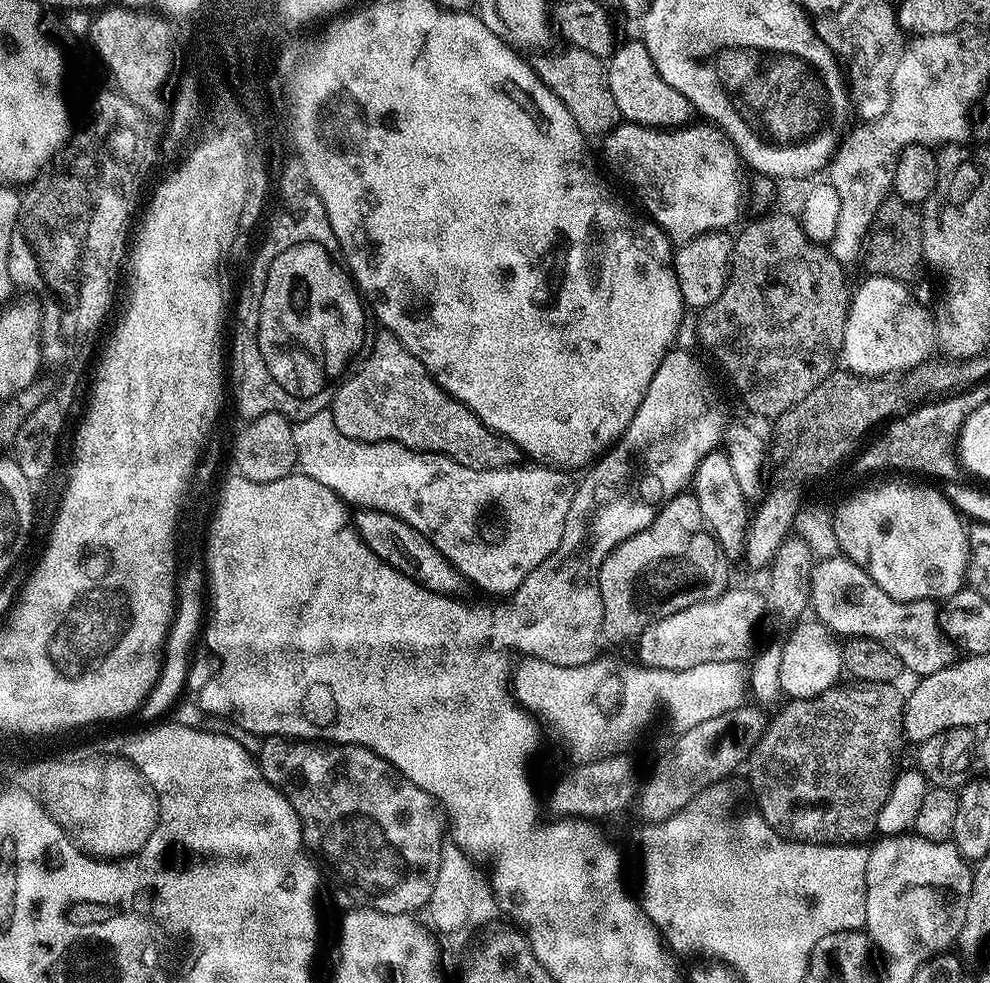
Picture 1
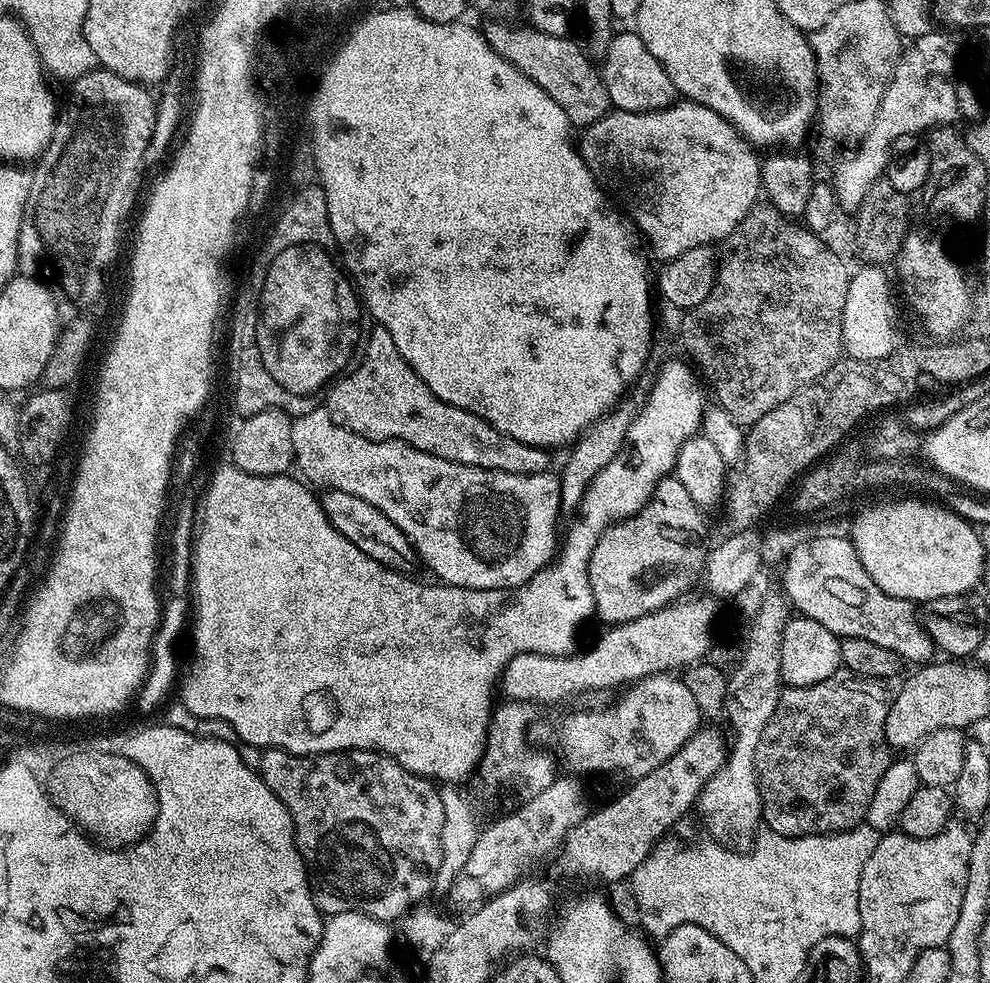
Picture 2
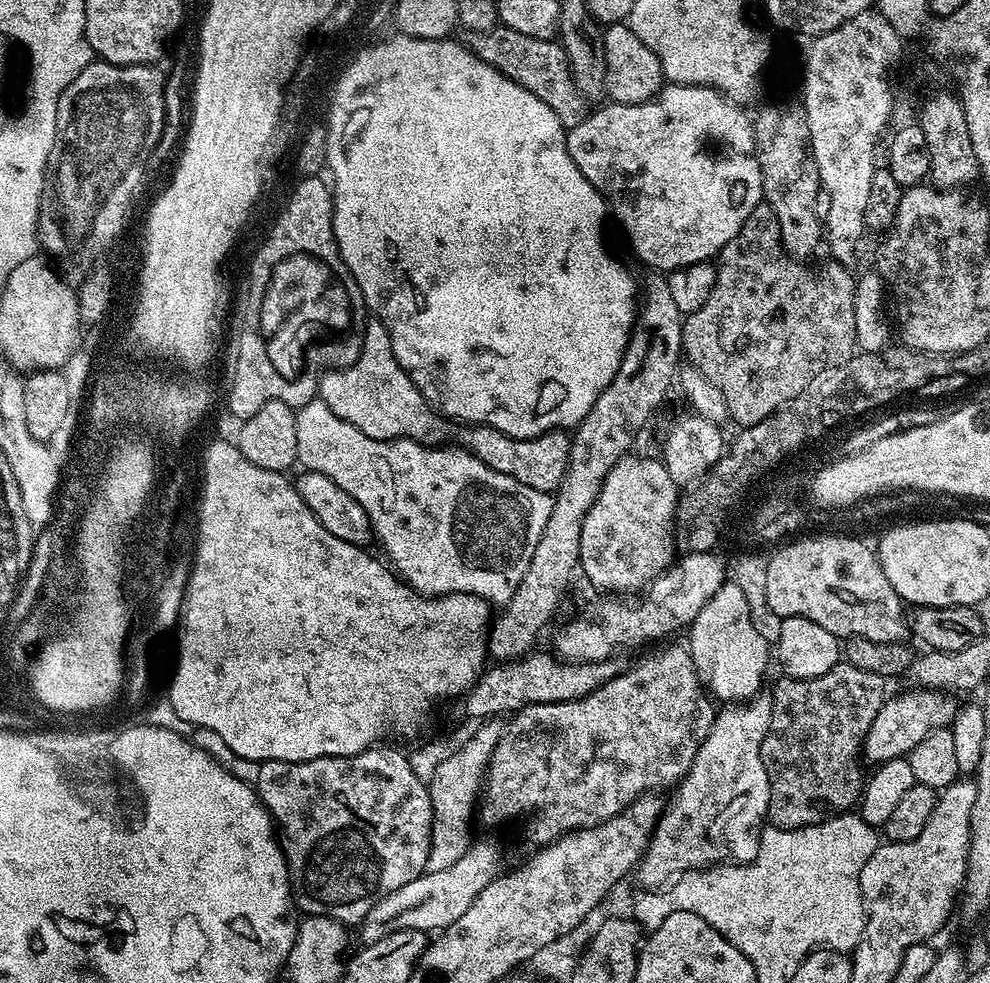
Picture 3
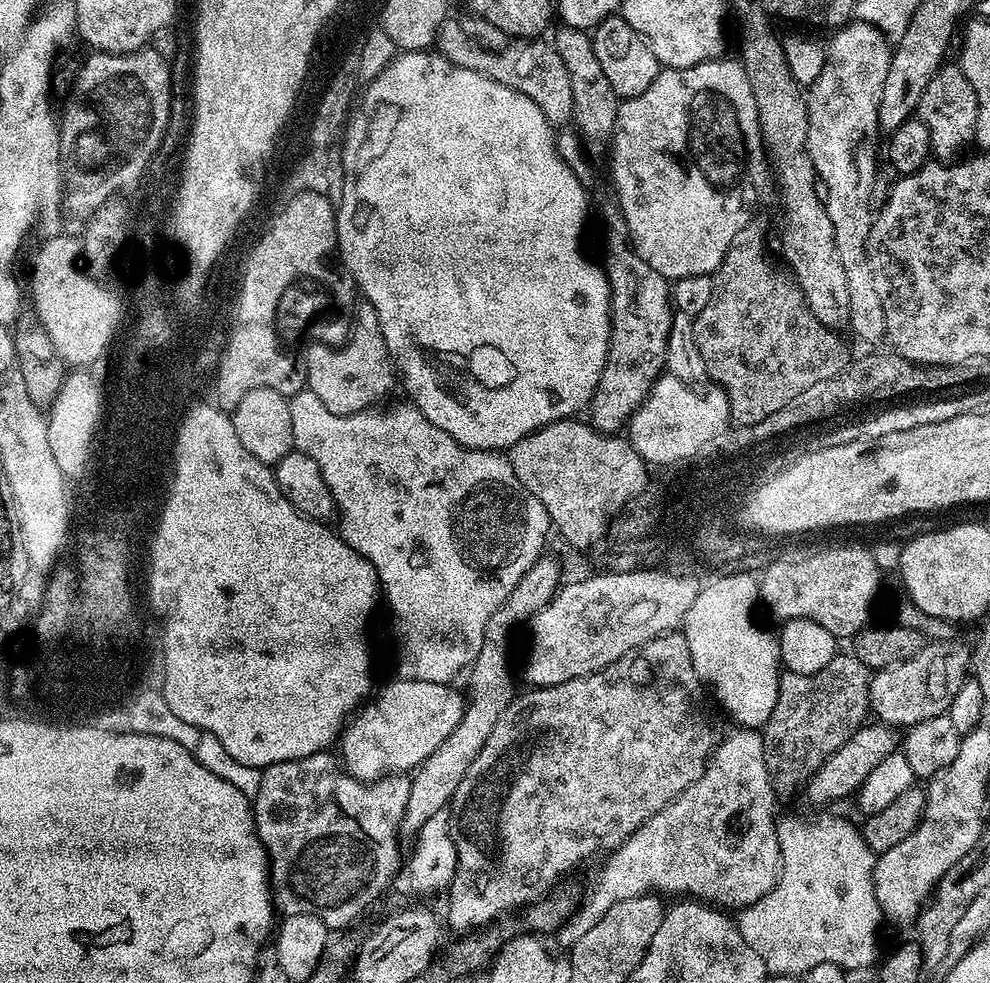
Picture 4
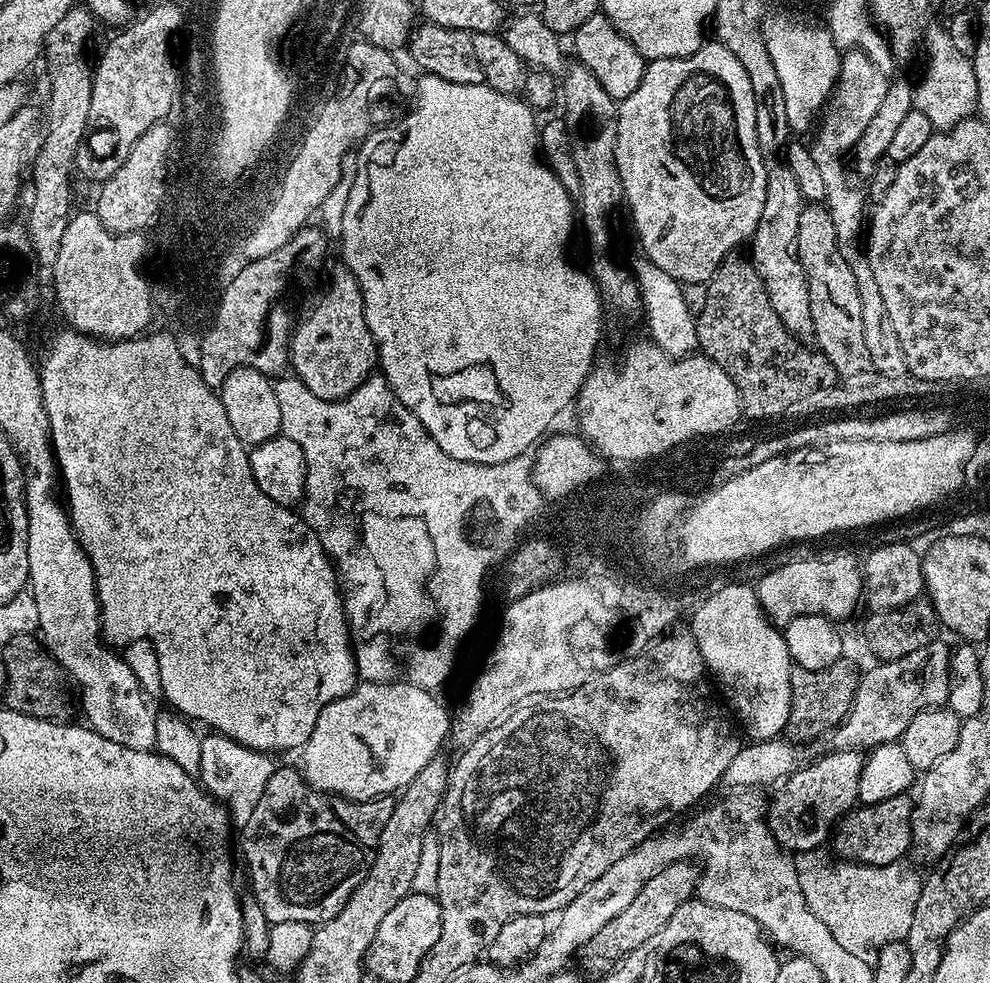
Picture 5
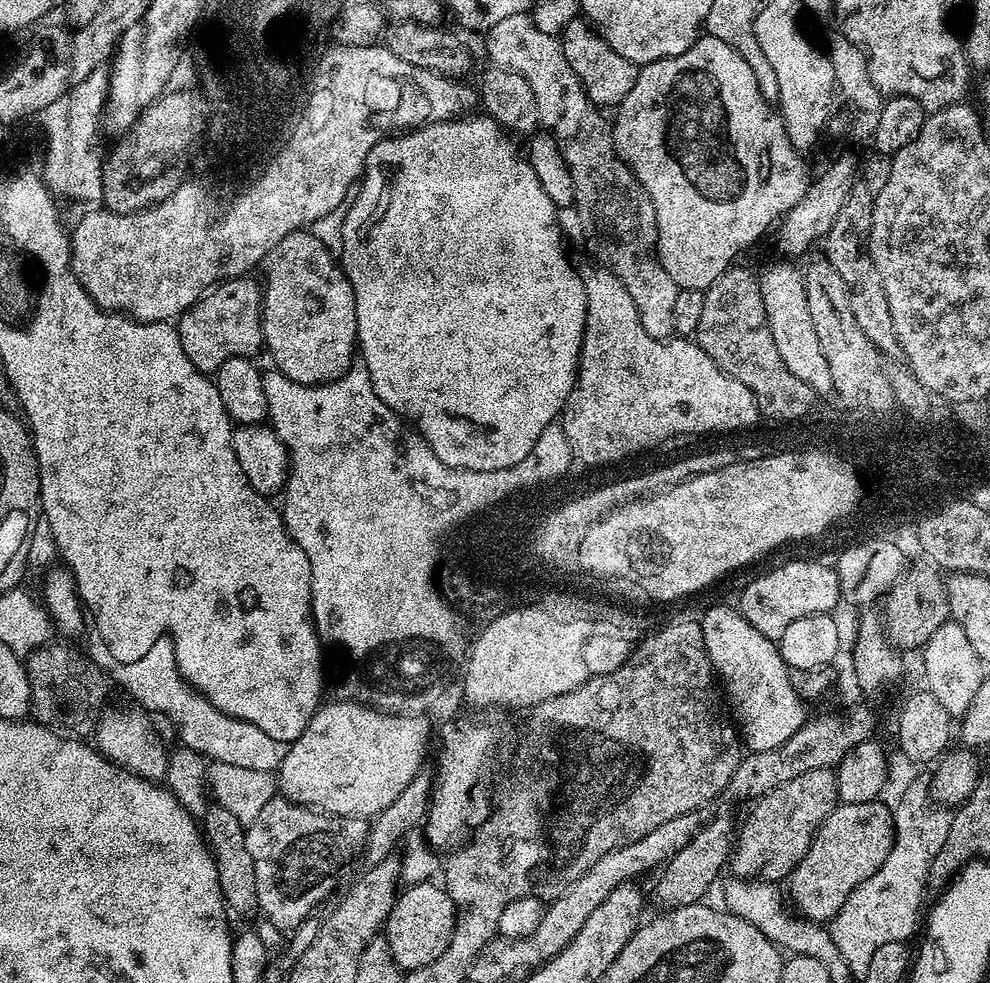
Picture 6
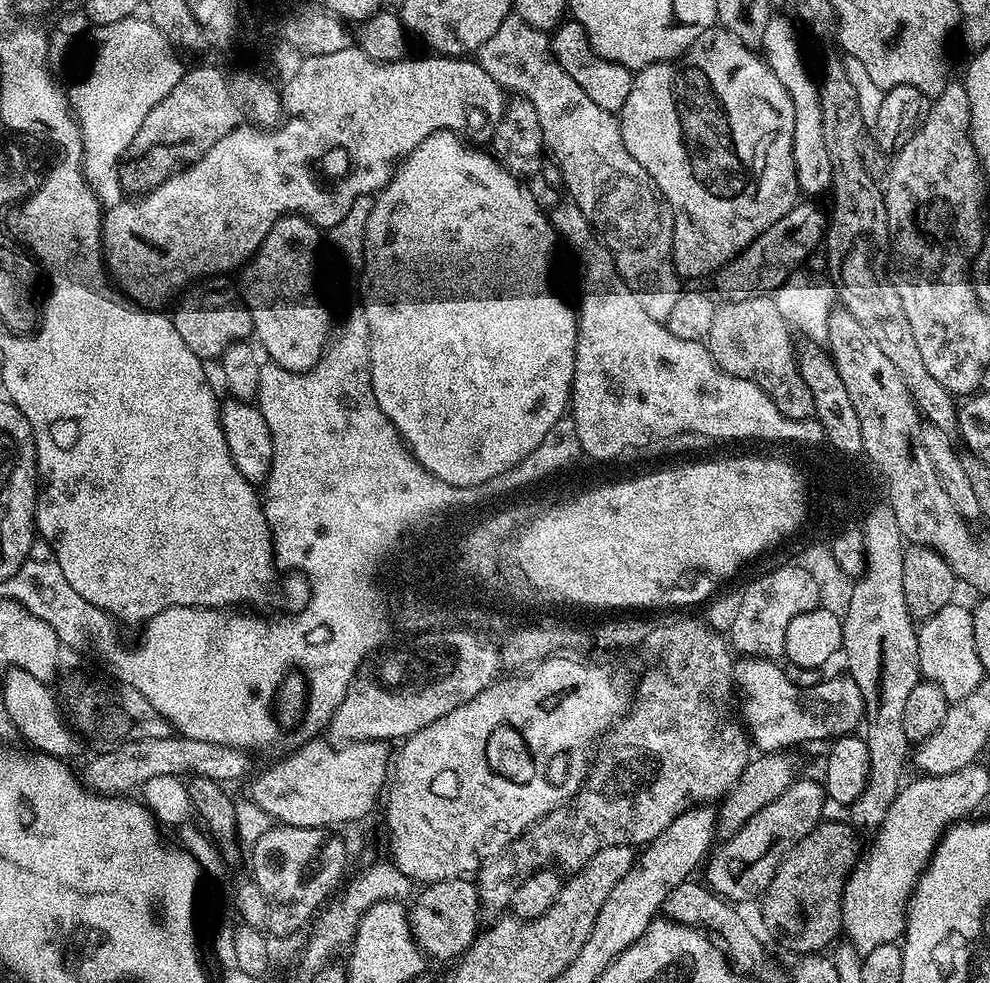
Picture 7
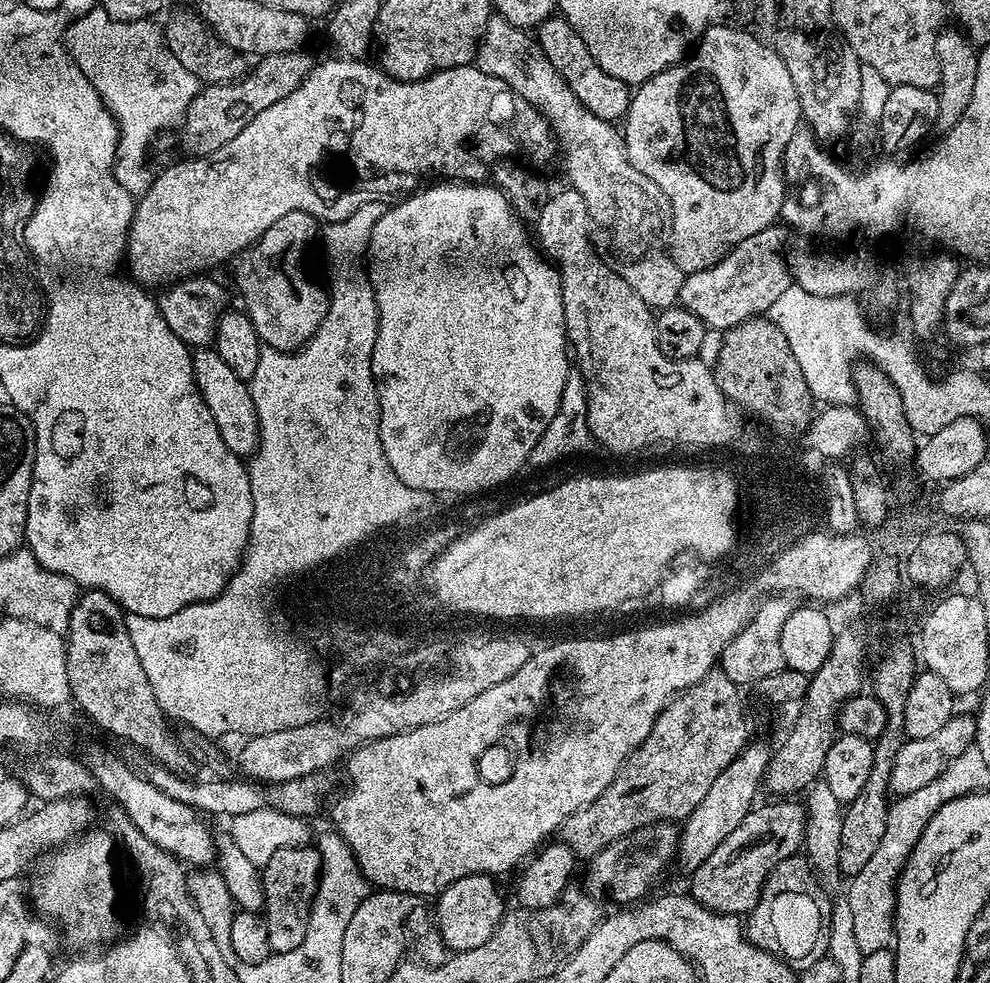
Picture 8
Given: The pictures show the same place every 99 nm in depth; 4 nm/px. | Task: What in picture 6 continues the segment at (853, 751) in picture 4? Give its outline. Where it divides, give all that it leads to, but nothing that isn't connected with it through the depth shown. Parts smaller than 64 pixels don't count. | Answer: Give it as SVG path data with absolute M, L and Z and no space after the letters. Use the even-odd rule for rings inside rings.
M831 767L819 768L818 770L806 770L806 774L798 774L798 778L790 778L782 786L778 786L770 794L759 797L748 816L744 825L739 825L740 837L734 840L734 847L730 853L730 864L737 868L743 879L752 882L759 878L764 882L780 882L792 875L793 869L806 854L810 842L816 837L821 822L831 814L838 801L838 786L836 785L836 774Z

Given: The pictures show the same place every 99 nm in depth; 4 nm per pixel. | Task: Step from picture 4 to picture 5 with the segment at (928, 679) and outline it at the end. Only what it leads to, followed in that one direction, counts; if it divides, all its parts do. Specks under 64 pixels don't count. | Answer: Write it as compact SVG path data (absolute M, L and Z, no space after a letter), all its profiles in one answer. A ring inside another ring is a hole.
M937 638L922 650L914 650L914 654L906 654L906 658L877 663L868 673L861 675L856 682L856 696L843 720L831 729L831 747L836 750L871 750L879 744L894 744L910 724L910 718L924 708L941 707L948 699L948 657L949 645Z

